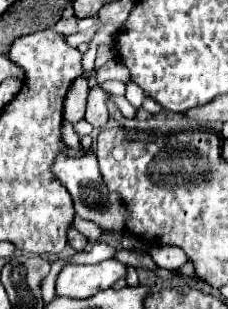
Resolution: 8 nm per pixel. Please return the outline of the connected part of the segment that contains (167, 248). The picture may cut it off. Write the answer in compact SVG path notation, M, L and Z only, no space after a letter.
M155 245L155 247L151 247L149 255L153 257L153 261L159 267L165 267L165 269L179 269L181 265L185 265L189 261L185 251L179 247L173 247L173 245Z

